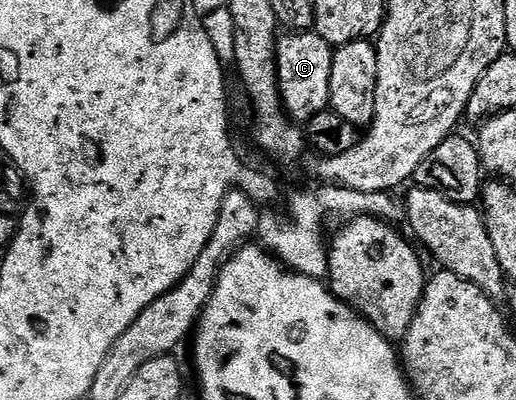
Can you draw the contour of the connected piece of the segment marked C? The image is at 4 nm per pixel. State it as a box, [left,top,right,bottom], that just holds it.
[276,32,333,122]

